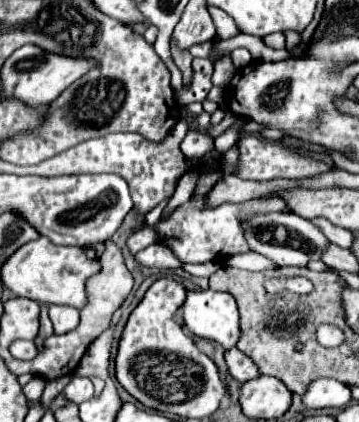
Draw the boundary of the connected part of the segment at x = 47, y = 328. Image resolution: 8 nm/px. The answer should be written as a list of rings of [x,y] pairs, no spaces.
[[[39,304],[39,308],[41,308],[41,328],[39,328],[39,336],[35,338],[35,344],[37,344],[39,350],[43,350],[43,340],[53,334],[53,324],[51,324],[51,318],[47,314],[49,306],[47,304]]]

